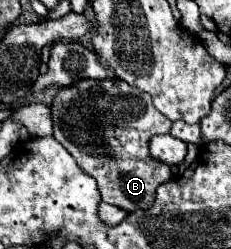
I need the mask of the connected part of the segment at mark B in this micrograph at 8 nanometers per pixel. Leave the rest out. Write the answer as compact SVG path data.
M82 79L70 87L62 87L52 101L52 119L54 119L54 137L64 145L64 149L76 159L78 167L96 179L102 201L116 205L128 213L136 209L148 209L156 199L158 185L172 179L170 165L156 161L148 153L148 141L152 135L168 133L170 119L166 119L152 103L152 97L126 81L118 79Z

